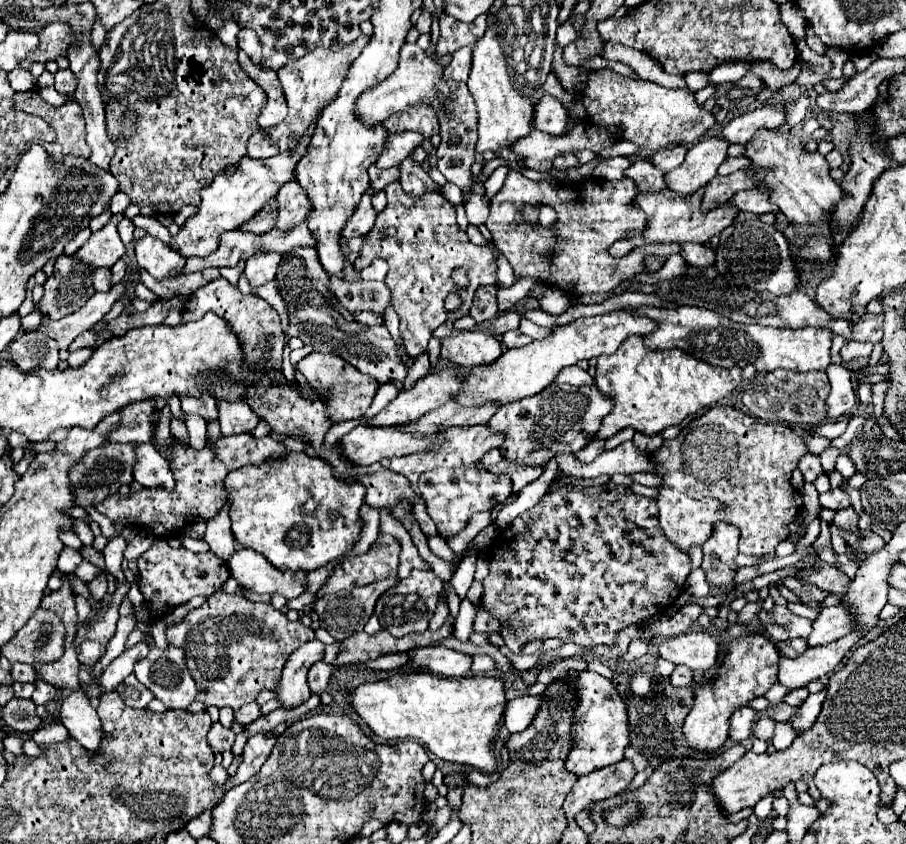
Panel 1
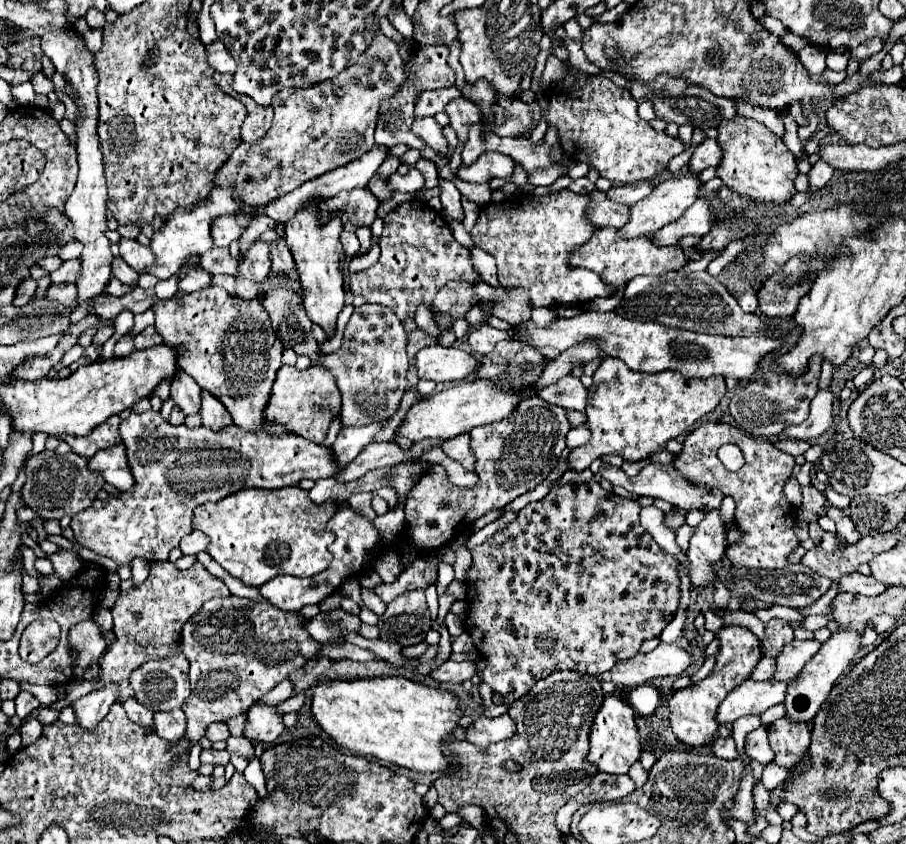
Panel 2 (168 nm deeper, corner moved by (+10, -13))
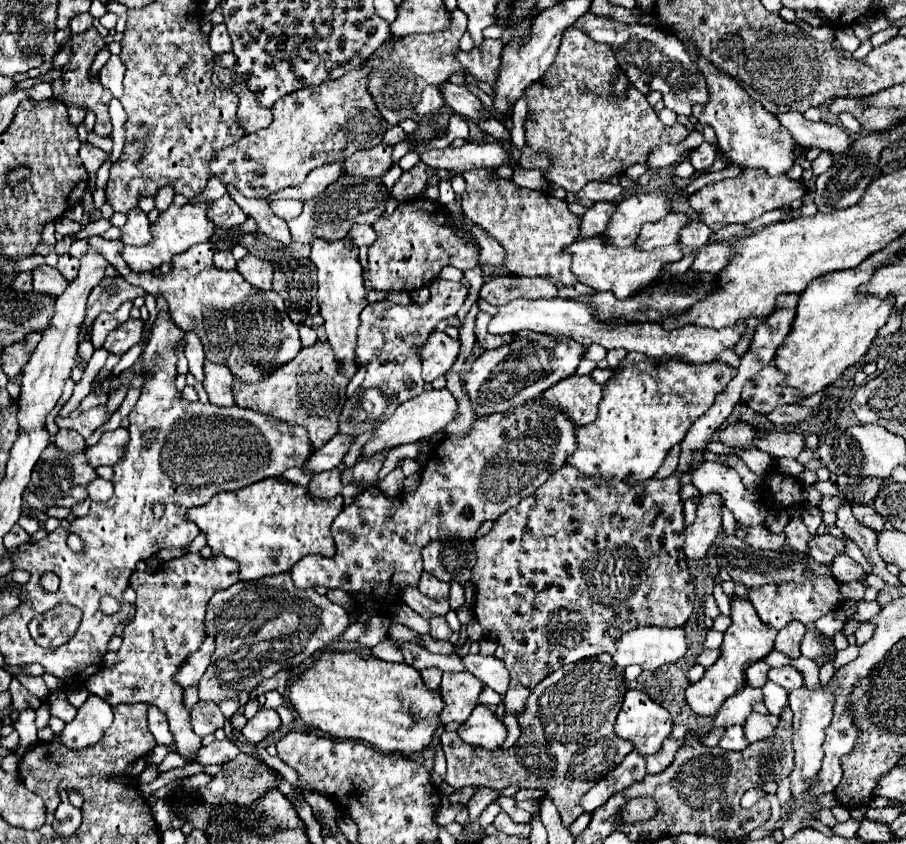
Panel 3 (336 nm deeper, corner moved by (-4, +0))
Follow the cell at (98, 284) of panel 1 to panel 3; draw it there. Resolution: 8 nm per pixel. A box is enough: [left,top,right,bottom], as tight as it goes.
[32,266,66,296]

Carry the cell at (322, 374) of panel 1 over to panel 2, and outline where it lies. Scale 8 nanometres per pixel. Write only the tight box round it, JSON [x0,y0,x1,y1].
[264,365,342,443]

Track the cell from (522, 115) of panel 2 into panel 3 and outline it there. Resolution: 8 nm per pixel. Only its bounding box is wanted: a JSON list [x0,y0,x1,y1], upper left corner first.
[456,40,504,84]

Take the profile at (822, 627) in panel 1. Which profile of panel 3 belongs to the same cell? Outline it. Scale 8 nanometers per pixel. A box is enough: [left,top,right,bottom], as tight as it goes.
[768,666,802,692]

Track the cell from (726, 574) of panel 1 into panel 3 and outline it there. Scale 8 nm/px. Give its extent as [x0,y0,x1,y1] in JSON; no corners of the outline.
[684,494,722,560]

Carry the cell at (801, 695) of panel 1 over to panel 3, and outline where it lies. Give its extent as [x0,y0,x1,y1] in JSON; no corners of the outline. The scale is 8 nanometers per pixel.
[762,682,788,716]

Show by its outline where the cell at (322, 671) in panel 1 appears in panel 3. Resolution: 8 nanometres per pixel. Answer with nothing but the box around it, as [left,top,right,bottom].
[259,691,284,709]

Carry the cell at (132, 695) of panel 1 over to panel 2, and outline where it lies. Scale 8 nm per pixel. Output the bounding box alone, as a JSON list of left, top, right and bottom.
[122,699,154,729]

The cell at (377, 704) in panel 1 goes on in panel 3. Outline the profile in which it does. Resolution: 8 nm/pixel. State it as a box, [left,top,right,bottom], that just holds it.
[288,650,444,756]

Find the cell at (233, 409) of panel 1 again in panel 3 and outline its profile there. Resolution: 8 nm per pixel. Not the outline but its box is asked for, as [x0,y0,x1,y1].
[204,360,234,406]

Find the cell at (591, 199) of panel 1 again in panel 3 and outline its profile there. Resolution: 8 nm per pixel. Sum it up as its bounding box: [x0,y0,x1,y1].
[462,168,578,286]

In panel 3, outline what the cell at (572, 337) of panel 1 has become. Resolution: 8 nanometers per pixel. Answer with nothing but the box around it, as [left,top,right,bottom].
[358,388,456,460]

